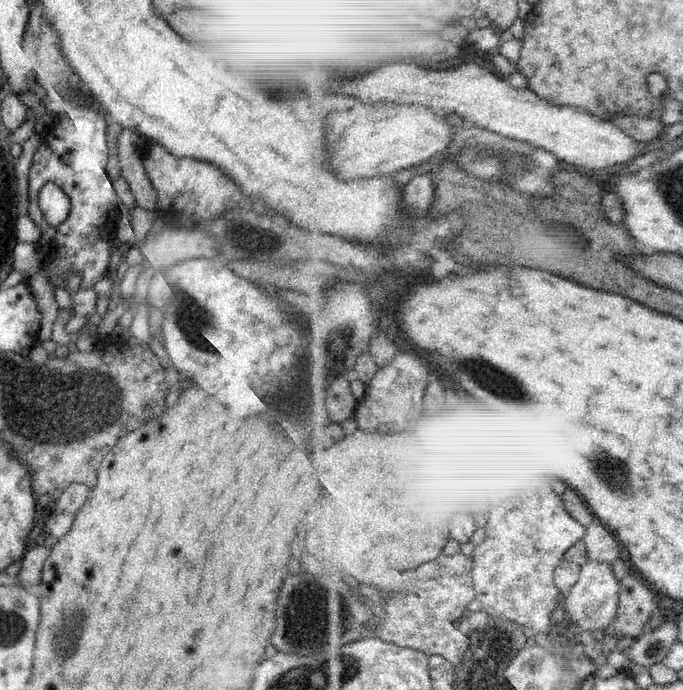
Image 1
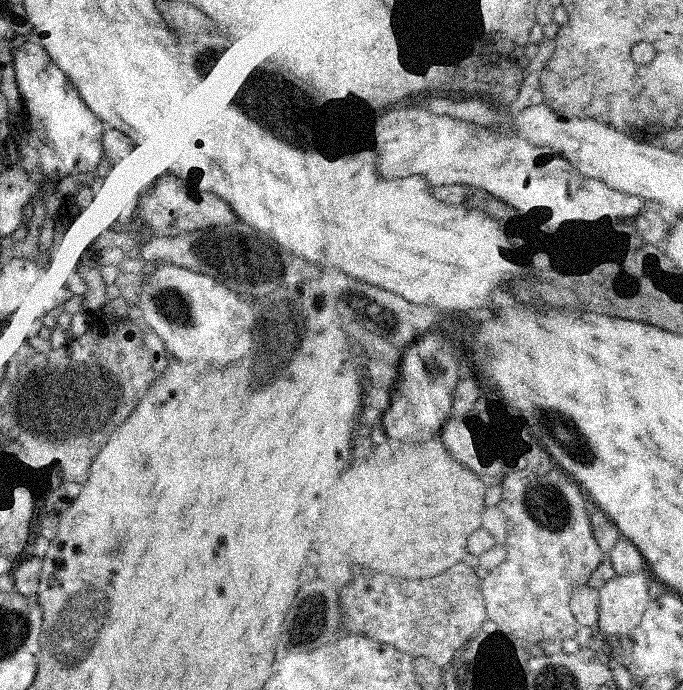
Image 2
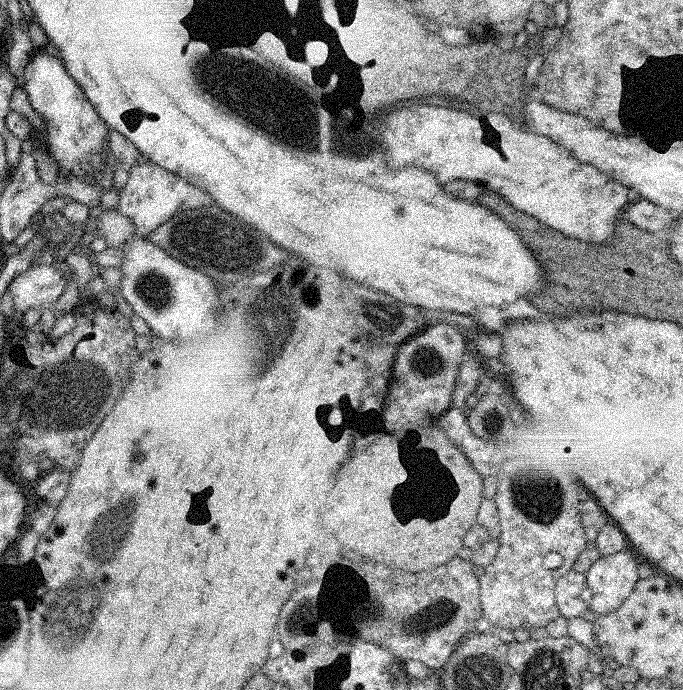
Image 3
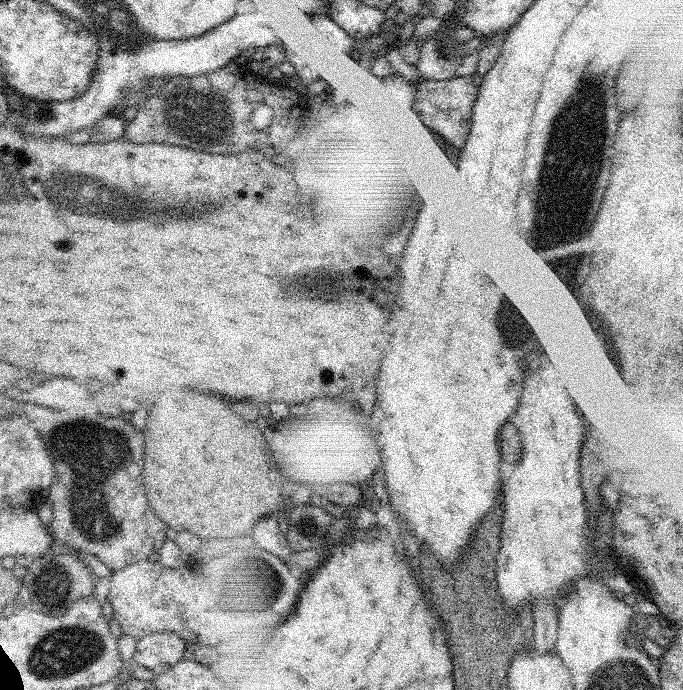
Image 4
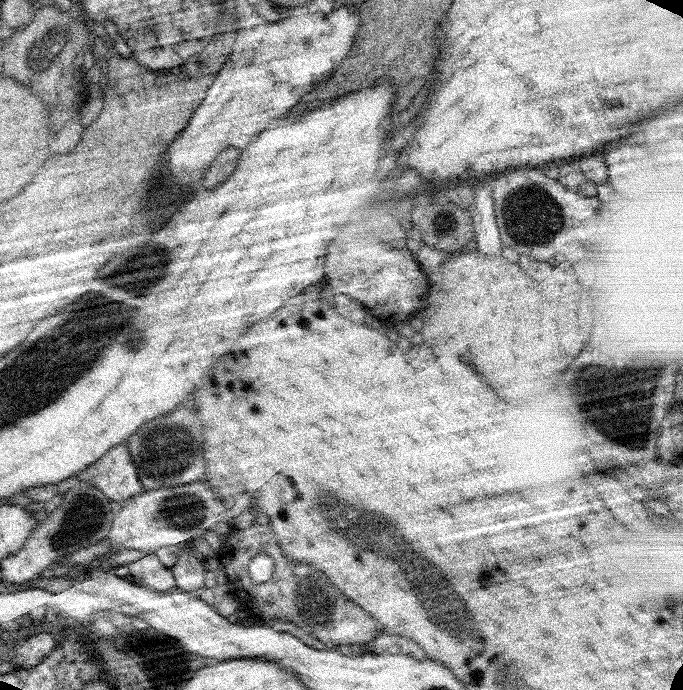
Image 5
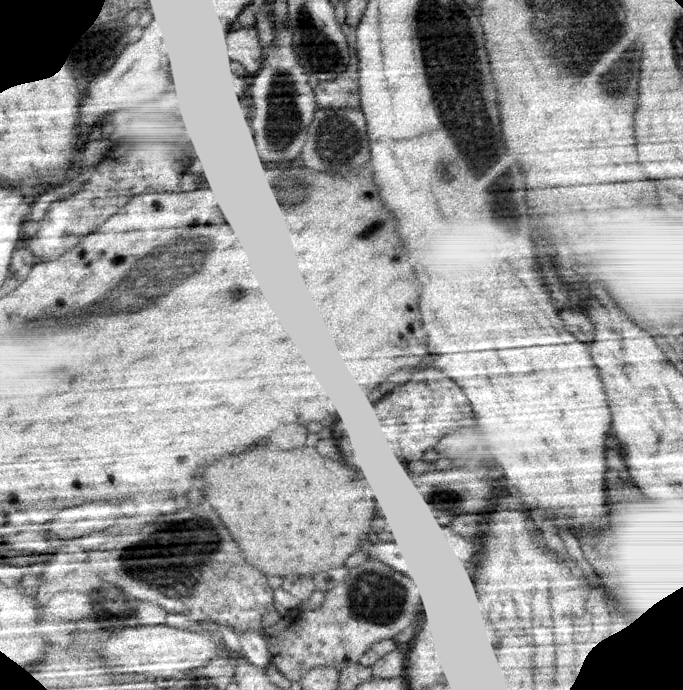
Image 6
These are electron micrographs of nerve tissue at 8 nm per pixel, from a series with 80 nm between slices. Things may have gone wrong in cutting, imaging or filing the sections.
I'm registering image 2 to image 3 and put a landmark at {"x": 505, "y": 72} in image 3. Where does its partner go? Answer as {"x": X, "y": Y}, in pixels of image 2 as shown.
{"x": 511, "y": 78}

